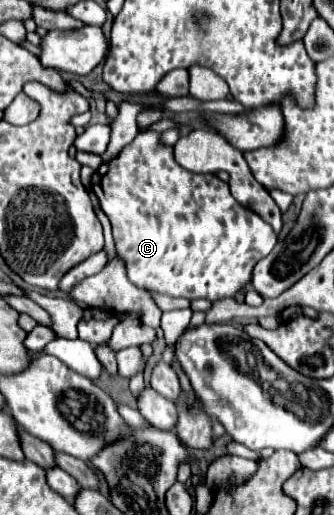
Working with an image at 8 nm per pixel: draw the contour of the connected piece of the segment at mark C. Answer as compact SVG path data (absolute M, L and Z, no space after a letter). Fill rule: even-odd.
M156 110L138 114L138 136L120 150L108 164L104 162L92 176L92 190L100 200L104 214L112 224L116 254L126 262L132 284L168 296L182 296L188 300L206 298L210 302L236 296L252 280L252 270L258 260L272 252L278 242L276 232L256 212L242 208L230 194L228 184L218 176L192 174L174 160L174 148L160 140L160 134L146 130L162 118Z

